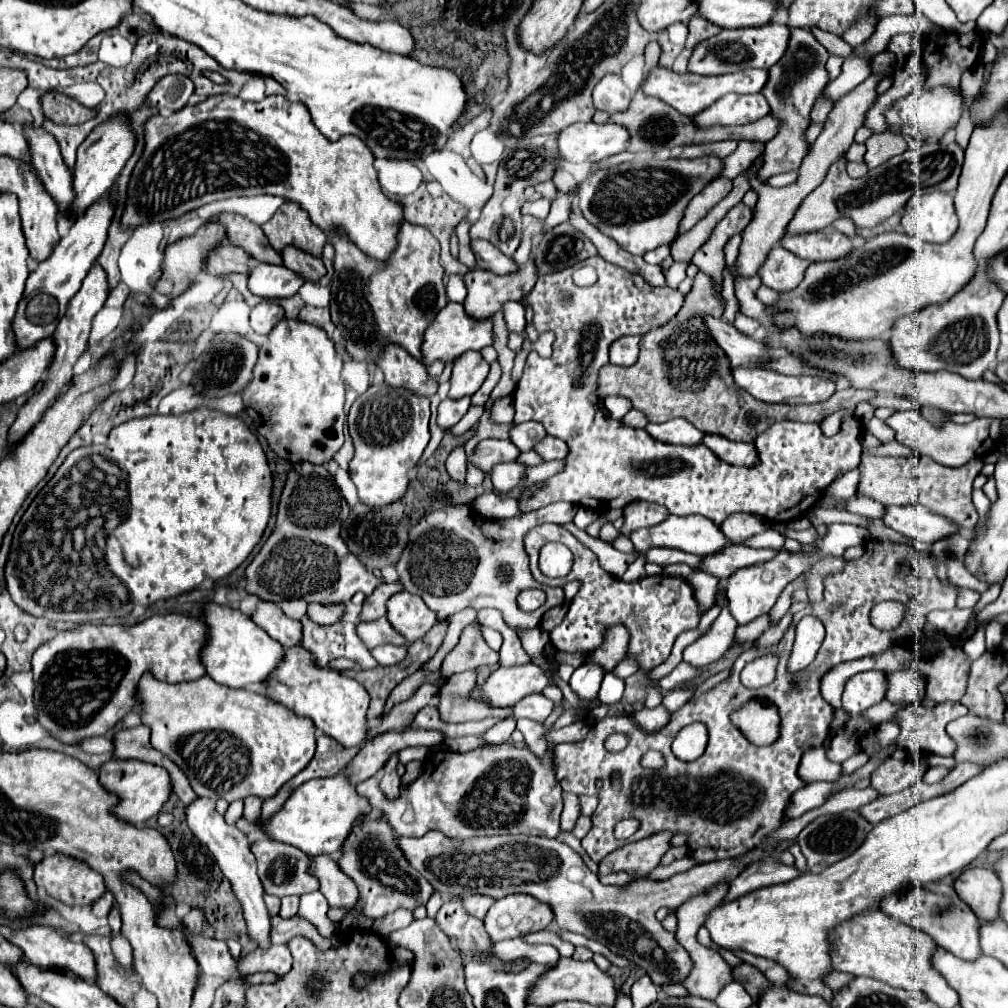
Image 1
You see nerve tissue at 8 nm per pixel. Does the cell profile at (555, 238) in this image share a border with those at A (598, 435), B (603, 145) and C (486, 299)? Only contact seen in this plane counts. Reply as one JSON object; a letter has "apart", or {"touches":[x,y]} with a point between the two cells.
{"A":{"touches":[557,271]},"B":"apart","C":{"touches":[535,265]}}

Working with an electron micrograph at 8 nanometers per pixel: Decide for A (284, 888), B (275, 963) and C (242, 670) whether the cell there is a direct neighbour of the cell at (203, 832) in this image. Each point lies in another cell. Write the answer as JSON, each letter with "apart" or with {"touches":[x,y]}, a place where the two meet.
{"A":{"touches":[256,867]},"B":{"touches":[264,948]},"C":"apart"}

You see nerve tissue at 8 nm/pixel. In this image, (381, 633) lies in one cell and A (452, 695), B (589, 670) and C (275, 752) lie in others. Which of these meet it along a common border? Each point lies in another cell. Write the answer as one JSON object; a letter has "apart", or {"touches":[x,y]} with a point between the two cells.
{"A":"apart","B":"apart","C":"apart"}

